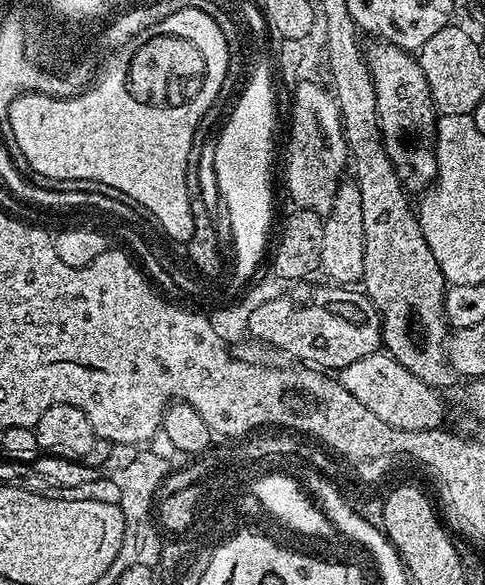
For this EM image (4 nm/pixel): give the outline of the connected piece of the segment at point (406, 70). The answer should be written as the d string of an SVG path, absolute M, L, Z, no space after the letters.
M383 41L373 42L373 47L370 46L366 51L366 58L368 61L368 68L370 69L370 73L374 77L374 89L376 90L376 96L378 97L378 113L380 114L380 132L384 134L384 143L388 147L388 155L392 158L392 164L396 166L397 171L401 173L407 173L407 171L413 171L416 174L416 183L421 189L427 188L429 184L433 182L436 178L436 153L435 150L431 146L428 147L407 147L404 144L404 131L409 131L412 135L421 135L422 138L431 140L434 135L434 104L432 102L432 93L430 91L430 85L426 81L426 77L422 69L420 68L420 64L418 62L417 56L415 54L409 53L407 51L403 51L401 47L396 47L392 43L385 43Z

